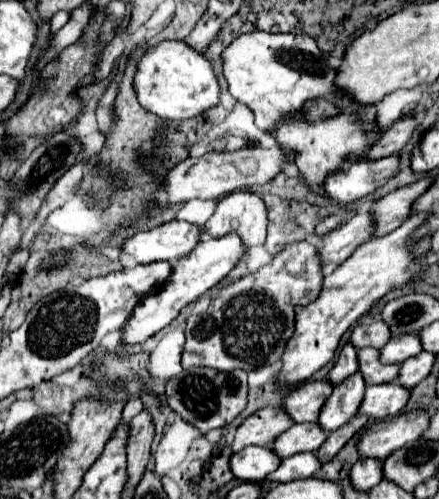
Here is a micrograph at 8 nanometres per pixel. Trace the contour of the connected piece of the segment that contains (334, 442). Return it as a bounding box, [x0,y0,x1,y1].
[317,415,369,463]

